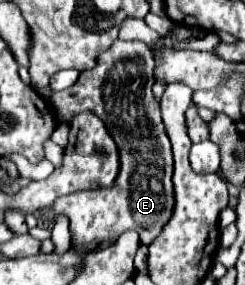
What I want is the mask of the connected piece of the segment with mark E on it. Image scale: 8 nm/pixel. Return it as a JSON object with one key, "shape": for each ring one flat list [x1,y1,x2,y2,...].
{"shape":[[116,39,112,47,100,55,94,69,80,73,76,85,50,95,50,105,64,123,70,123,76,113,92,111,104,121,120,149,120,177,116,177,112,189,68,193,52,205,54,215,68,215,71,248,78,253,104,249,128,229,142,229,144,245,150,245,172,215,172,147,160,117,160,101,152,93,154,81,154,57,150,47,142,41]]}

